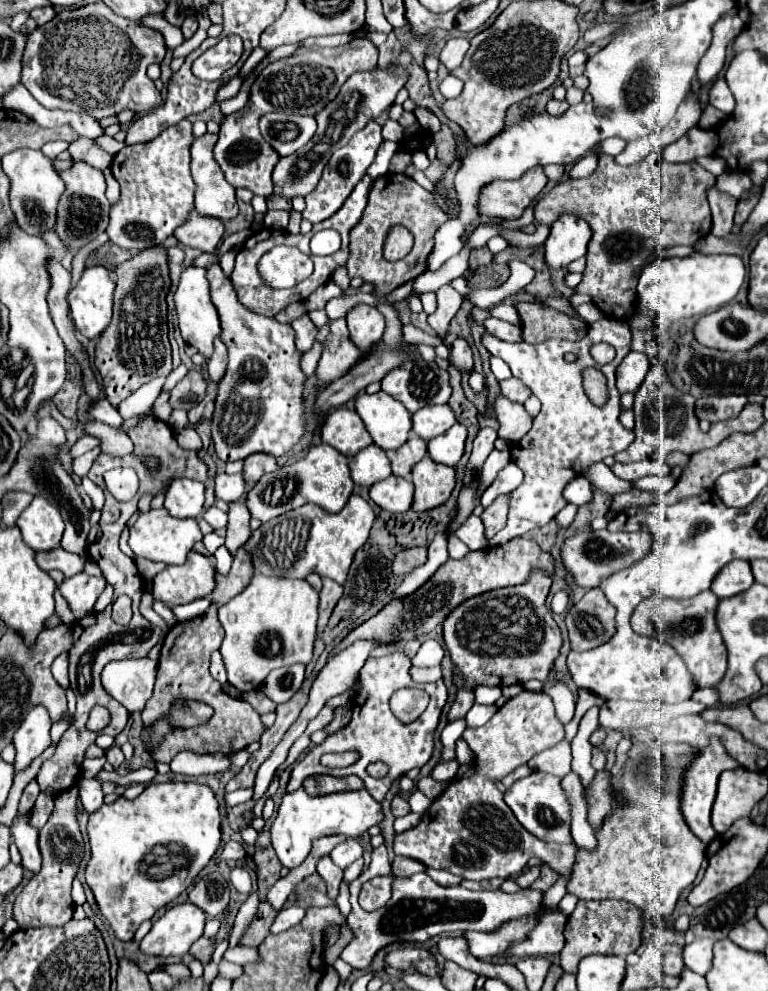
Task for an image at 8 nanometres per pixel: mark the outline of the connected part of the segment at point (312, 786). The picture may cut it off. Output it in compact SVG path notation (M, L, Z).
M315 775L307 777L303 781L307 793L311 795L329 795L337 791L351 791L351 789L363 789L363 781L355 775L351 777L331 777L331 775Z

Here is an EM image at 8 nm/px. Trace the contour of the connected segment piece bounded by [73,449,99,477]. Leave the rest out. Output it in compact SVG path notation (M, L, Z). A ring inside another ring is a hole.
M91 449L91 451L87 451L85 455L73 459L73 473L75 473L77 477L85 477L87 471L91 469L91 465L93 465L93 459L95 459L97 455L99 455L99 449Z

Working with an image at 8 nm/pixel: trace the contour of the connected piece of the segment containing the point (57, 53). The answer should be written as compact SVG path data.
M93 3L79 9L63 9L49 23L37 27L33 33L27 35L21 83L47 109L73 111L79 115L89 115L93 119L111 117L123 109L143 113L163 103L161 93L155 89L153 81L147 77L147 67L151 63L163 61L165 53L167 53L167 47L161 31L155 31L131 19L119 17L105 3Z

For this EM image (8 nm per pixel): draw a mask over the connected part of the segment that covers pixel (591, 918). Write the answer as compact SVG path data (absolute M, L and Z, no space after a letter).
M579 901L575 911L569 915L565 925L565 947L561 957L561 967L567 973L575 973L575 965L591 953L619 955L625 957L639 949L641 945L641 911L627 901Z

